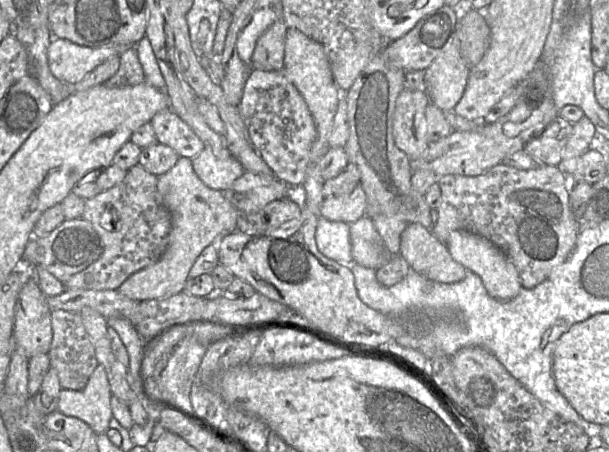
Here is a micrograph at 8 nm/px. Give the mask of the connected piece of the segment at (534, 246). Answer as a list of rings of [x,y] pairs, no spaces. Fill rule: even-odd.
[[[499,164],[477,176],[444,175],[438,178],[441,203],[438,221],[429,229],[445,244],[452,231],[477,234],[498,247],[514,264],[522,288],[533,289],[545,281],[553,269],[564,263],[573,252],[581,230],[570,207],[570,188],[566,174],[557,166],[540,165],[532,170],[519,170]]]

